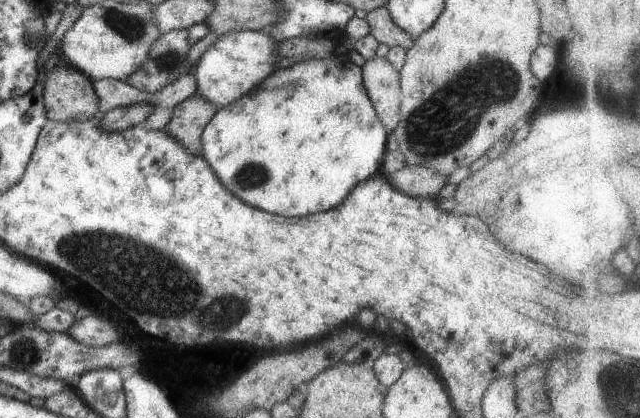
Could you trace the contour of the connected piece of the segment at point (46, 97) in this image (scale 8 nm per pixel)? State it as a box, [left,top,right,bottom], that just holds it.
[43,66,102,122]

